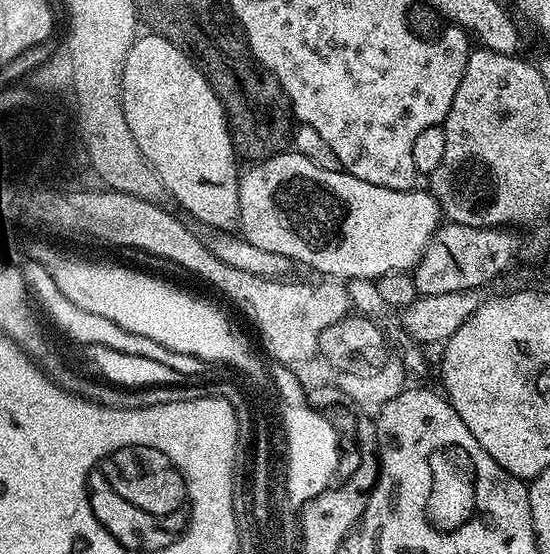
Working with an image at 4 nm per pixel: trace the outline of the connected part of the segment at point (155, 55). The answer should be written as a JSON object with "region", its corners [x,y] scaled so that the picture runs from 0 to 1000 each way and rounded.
{"region":[[[282,60],[267,61],[256,61],[247,70],[229,103],[225,137],[220,143],[220,193],[225,199],[227,229],[242,244],[251,269],[289,312],[311,357],[320,357],[338,379],[351,381],[364,395],[376,388],[393,395],[395,412],[420,412],[436,384],[440,316],[435,307],[429,310],[433,274],[422,260],[415,209],[362,119],[309,72]]]}

